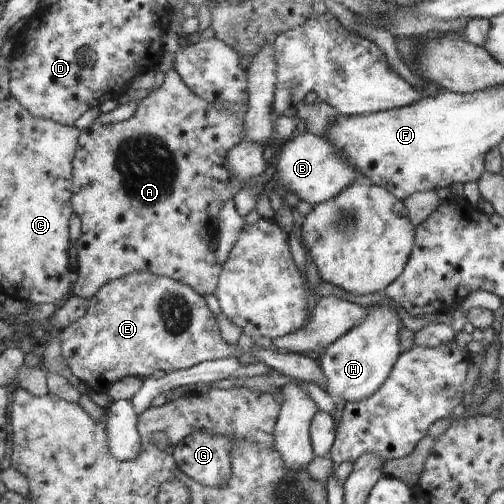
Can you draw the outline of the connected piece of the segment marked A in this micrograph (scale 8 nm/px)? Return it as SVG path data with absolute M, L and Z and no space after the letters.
M174 69L165 72L163 84L154 88L150 94L142 98L137 104L136 112L130 120L117 122L114 124L103 125L96 120L89 128L80 131L79 148L75 152L74 158L74 174L72 175L72 204L74 205L76 214L80 216L82 223L82 234L80 234L77 242L76 258L77 258L77 275L78 278L72 287L72 294L80 298L92 299L104 286L111 283L112 280L122 278L122 276L130 275L131 272L154 272L156 276L168 276L174 280L182 281L184 284L195 289L200 296L214 295L218 290L219 276L222 274L222 266L216 256L214 250L210 248L210 220L212 226L218 226L218 212L224 206L226 200L234 198L239 190L244 188L234 174L231 168L228 168L227 157L234 150L238 143L242 143L246 138L246 125L243 118L230 114L226 110L222 110L220 106L212 104L212 101L204 100L197 93L193 93L188 88L186 82Z

